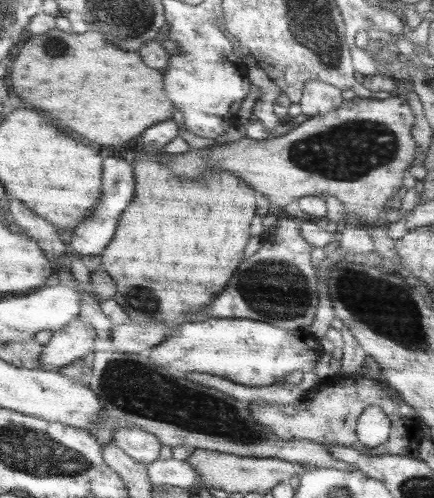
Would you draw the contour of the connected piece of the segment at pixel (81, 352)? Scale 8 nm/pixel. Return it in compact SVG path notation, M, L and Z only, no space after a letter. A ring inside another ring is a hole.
M77 319L59 333L53 333L51 341L41 353L41 371L61 371L63 367L87 357L95 349L95 331L85 321Z

